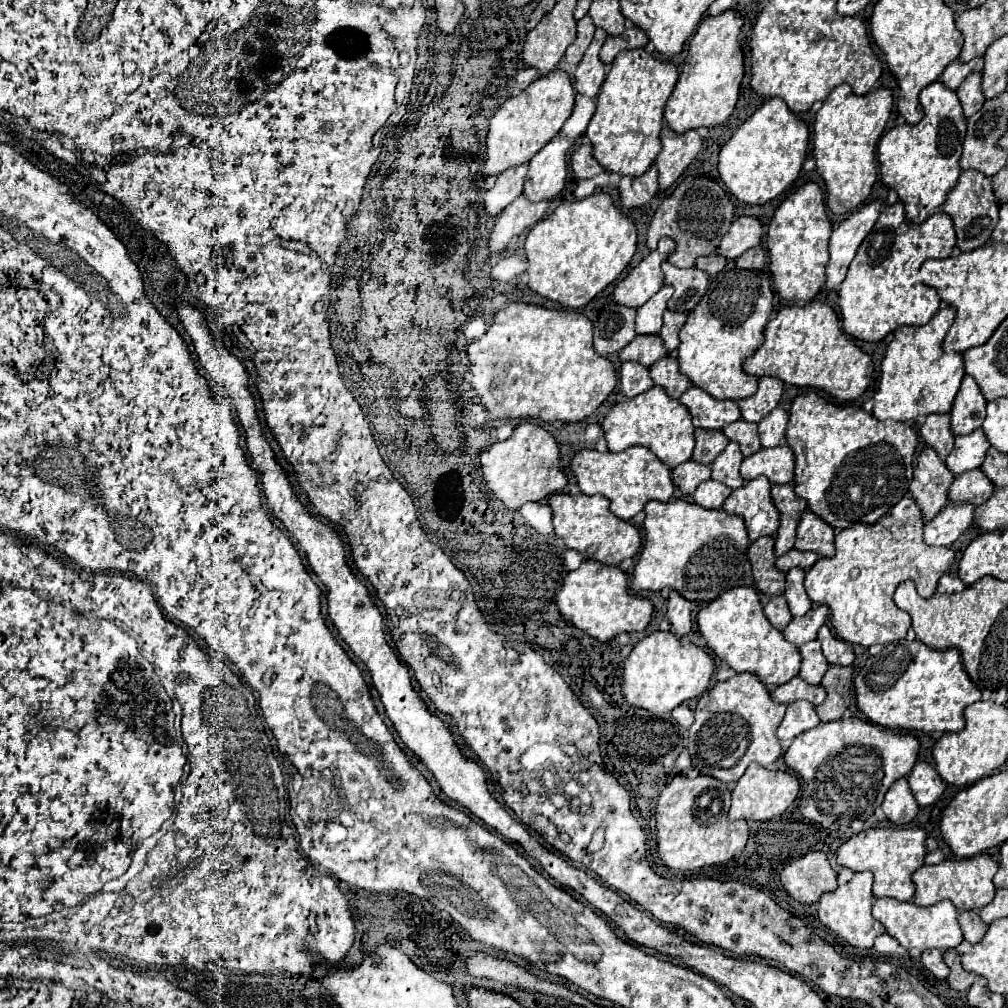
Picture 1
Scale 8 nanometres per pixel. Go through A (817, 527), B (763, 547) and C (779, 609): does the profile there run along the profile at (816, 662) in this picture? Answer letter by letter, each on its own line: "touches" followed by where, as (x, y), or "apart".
A: apart
B: apart
C: apart

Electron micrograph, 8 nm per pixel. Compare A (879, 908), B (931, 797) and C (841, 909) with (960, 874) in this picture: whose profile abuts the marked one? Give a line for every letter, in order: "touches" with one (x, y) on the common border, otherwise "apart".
A: touches (936, 903)
B: apart
C: apart

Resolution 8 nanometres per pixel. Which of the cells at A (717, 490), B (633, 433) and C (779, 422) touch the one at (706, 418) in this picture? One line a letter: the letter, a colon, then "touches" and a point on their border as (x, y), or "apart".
A: apart
B: touches (688, 412)
C: apart

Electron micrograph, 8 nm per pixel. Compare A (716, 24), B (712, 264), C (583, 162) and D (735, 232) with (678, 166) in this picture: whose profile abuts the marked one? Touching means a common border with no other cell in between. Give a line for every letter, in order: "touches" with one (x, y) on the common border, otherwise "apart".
A: touches (678, 132)
B: apart
C: apart
D: apart

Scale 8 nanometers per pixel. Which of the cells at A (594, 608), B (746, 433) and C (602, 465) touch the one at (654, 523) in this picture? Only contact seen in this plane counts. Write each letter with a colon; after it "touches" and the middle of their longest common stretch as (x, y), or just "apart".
A: touches (629, 587)
B: apart
C: touches (657, 500)

